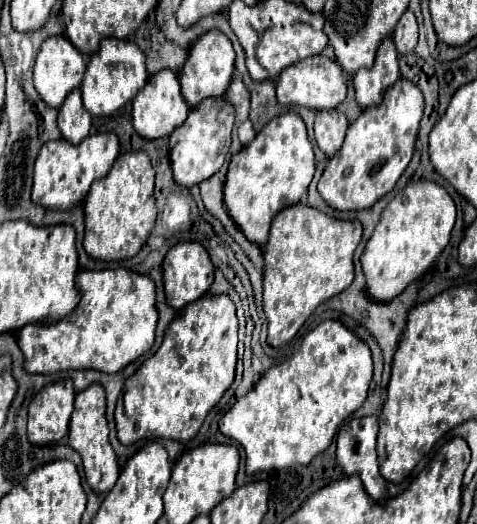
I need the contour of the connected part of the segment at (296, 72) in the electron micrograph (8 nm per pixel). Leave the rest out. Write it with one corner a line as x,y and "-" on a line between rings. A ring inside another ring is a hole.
323,54
305,58
293,66
287,66
277,80
277,102
283,106
295,104
295,106
307,106
313,110
331,110
345,100
345,94
347,94
347,80
341,66

